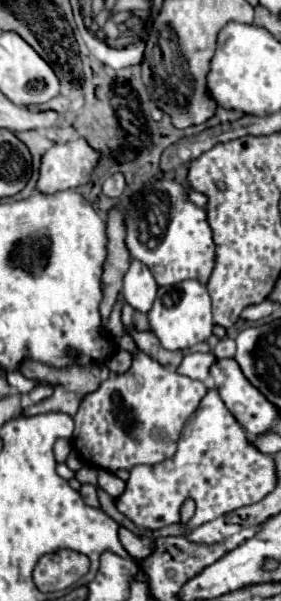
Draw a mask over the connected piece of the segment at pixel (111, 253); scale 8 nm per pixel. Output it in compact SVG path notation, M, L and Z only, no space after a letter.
M119 209L109 211L107 219L107 257L105 267L101 275L101 287L103 287L103 299L99 305L101 313L101 327L105 329L109 313L117 301L117 295L123 285L123 275L129 269L129 251L125 247L125 225L123 215Z

